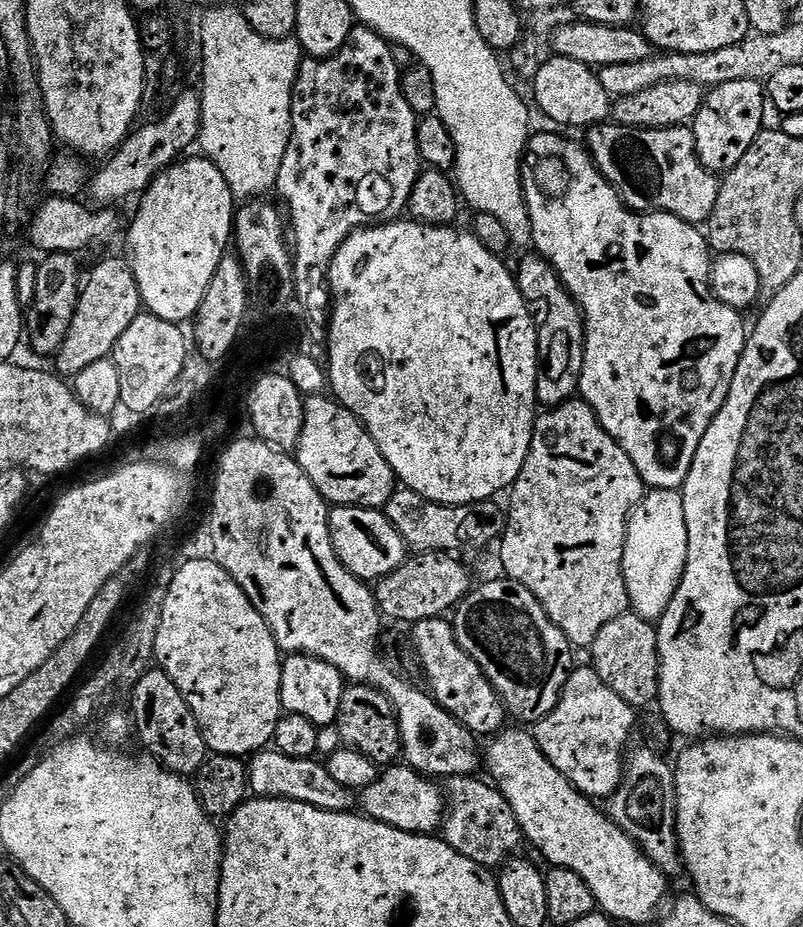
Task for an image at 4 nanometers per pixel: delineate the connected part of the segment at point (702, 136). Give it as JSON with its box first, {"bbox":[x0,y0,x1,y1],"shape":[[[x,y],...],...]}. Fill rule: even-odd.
{"bbox":[692,80,765,166],"shape":[[[759,80],[722,82],[705,95],[704,105],[692,121],[696,152],[705,166],[735,166],[764,129],[765,85]]]}

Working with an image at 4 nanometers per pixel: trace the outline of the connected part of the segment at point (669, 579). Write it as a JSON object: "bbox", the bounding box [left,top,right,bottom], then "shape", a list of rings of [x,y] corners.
{"bbox":[622,486,690,621],"shape":[[[668,486],[649,491],[628,517],[628,533],[624,539],[622,581],[628,592],[627,603],[631,611],[643,620],[659,621],[661,614],[670,606],[680,585],[684,568],[690,562],[688,547],[688,522],[685,497]]]}

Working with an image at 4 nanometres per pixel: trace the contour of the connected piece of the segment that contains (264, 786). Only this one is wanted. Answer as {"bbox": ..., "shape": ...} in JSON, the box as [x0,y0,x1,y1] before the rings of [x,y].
{"bbox":[255,748,357,814],"shape":[[[267,748],[257,753],[255,760],[256,788],[259,795],[302,800],[304,803],[314,804],[324,811],[337,814],[351,813],[351,808],[356,804],[357,793],[353,789],[338,786],[338,782],[334,782],[334,778],[330,778],[327,767],[321,761],[319,764],[319,759],[296,759],[277,748]]]}

